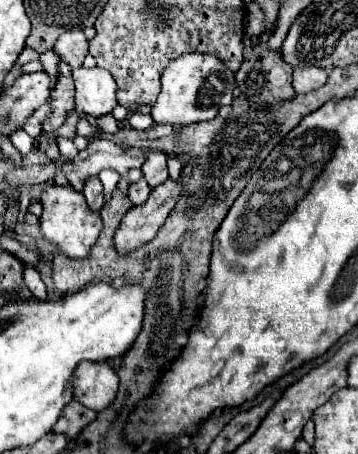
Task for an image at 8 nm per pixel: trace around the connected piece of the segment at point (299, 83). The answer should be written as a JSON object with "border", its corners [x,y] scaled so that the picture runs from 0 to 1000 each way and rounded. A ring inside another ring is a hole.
{"border":[[[821,150],[816,189],[827,207],[855,207],[905,189],[911,176],[916,176],[916,163],[899,150]]]}

